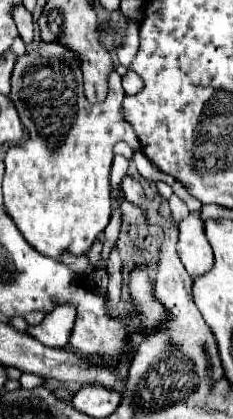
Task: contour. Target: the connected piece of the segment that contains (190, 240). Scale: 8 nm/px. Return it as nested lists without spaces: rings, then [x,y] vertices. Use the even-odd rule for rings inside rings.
[[[200,211],[190,213],[182,221],[182,233],[178,235],[178,255],[186,267],[186,271],[194,275],[202,275],[212,267],[212,247],[204,235],[204,223]]]

